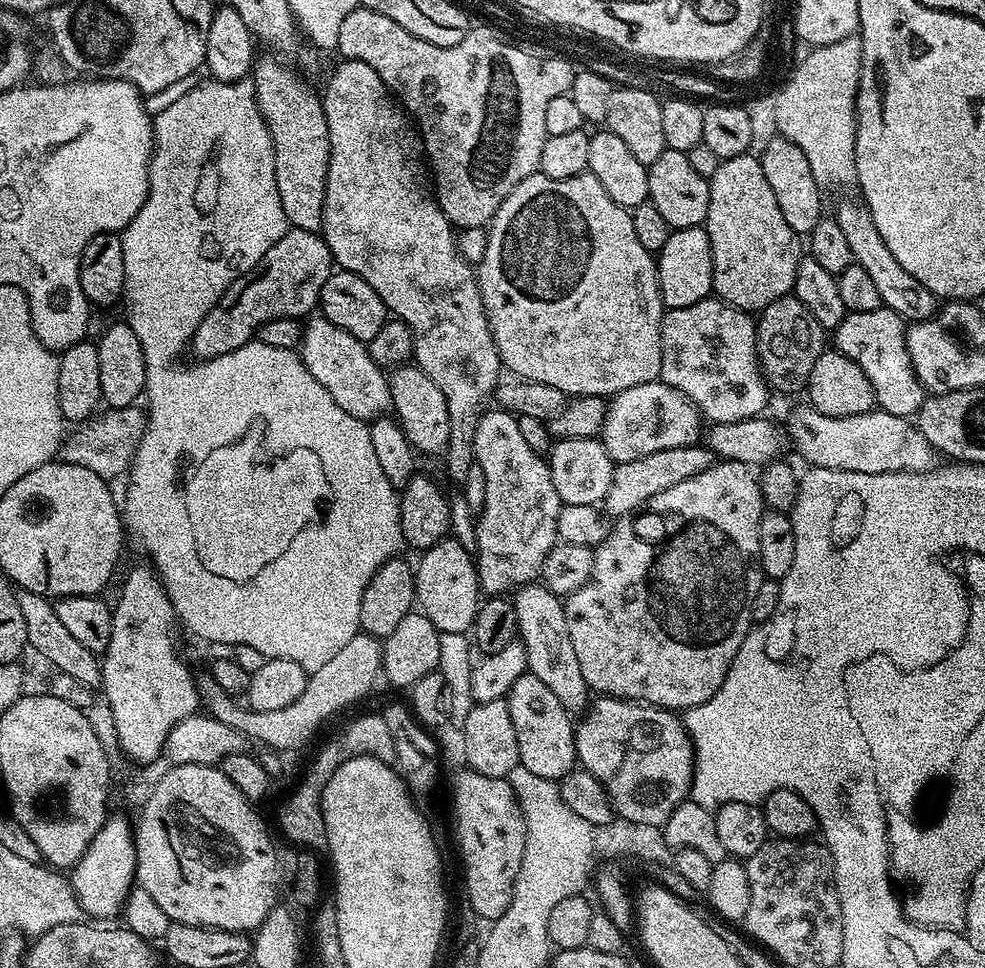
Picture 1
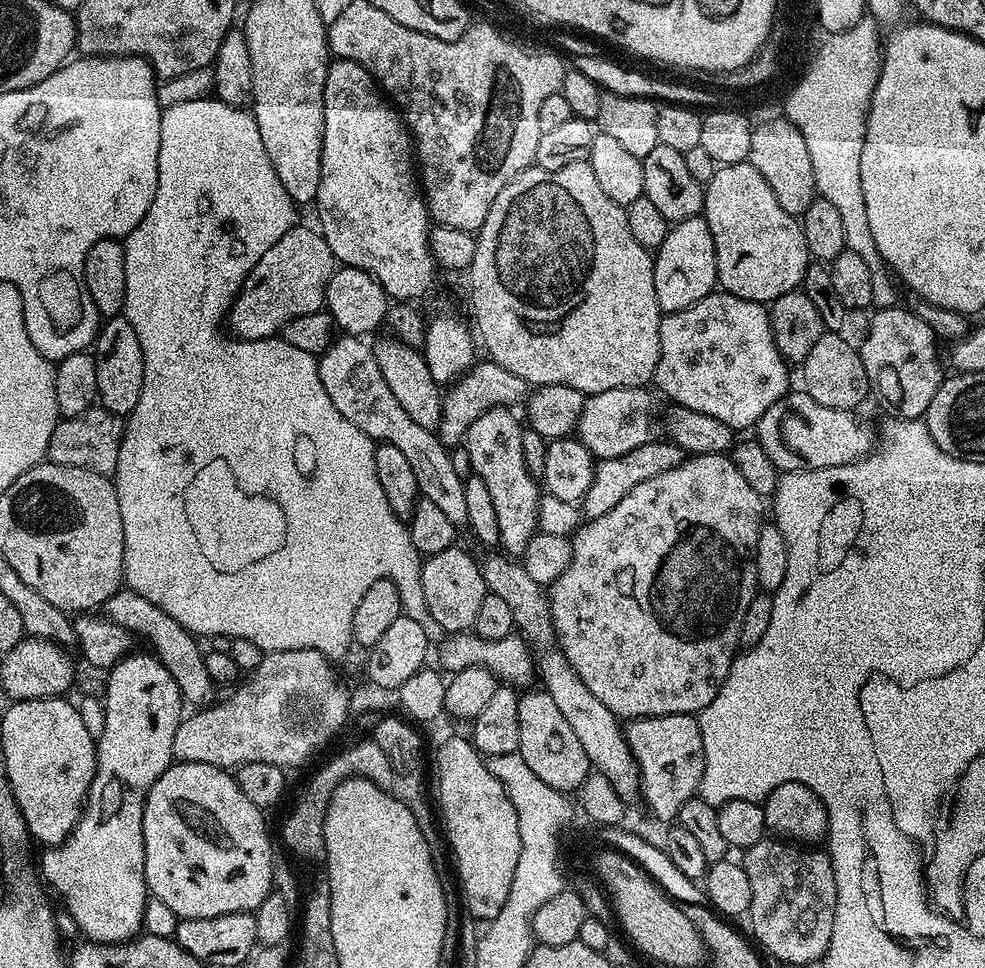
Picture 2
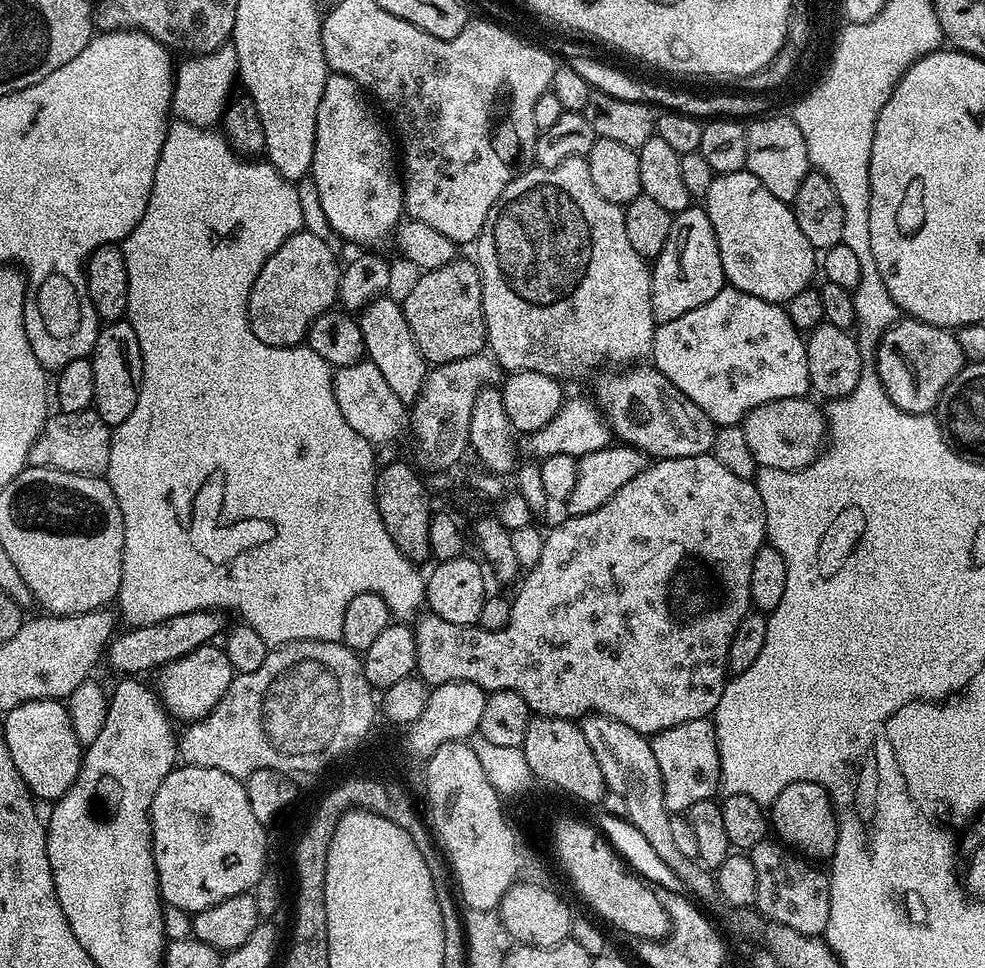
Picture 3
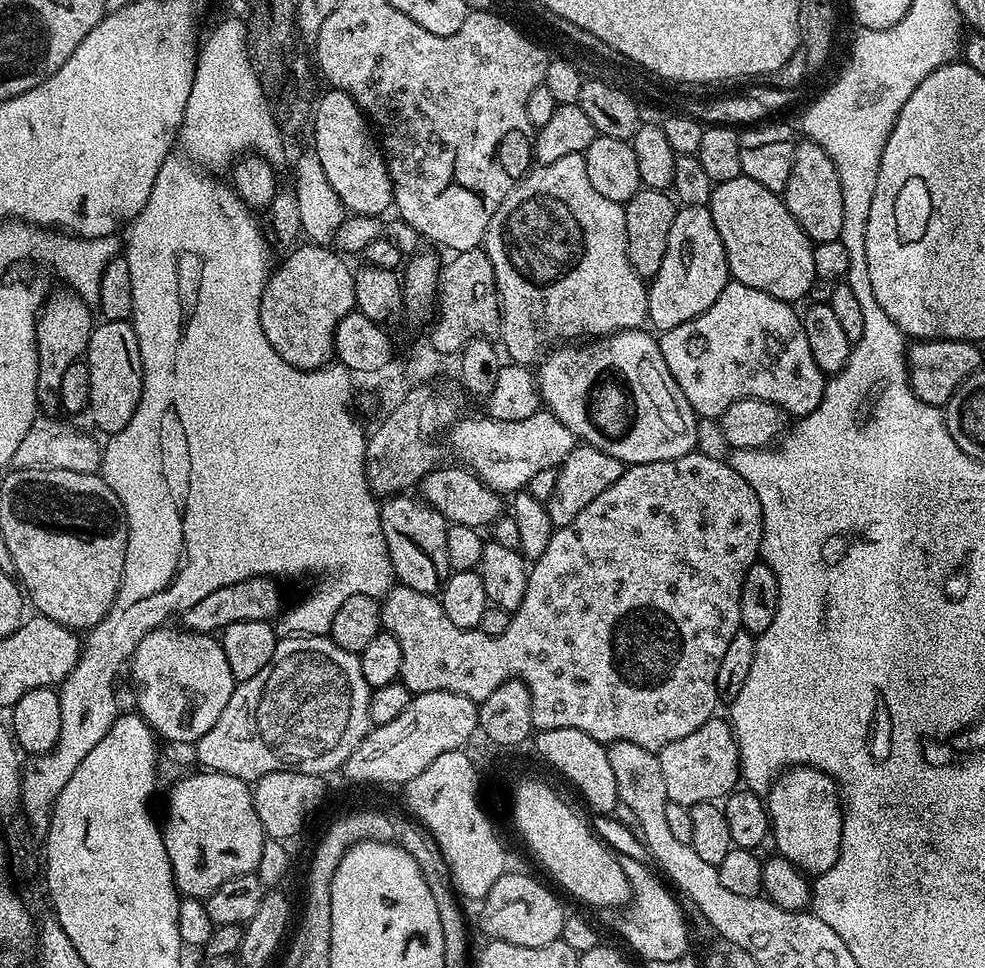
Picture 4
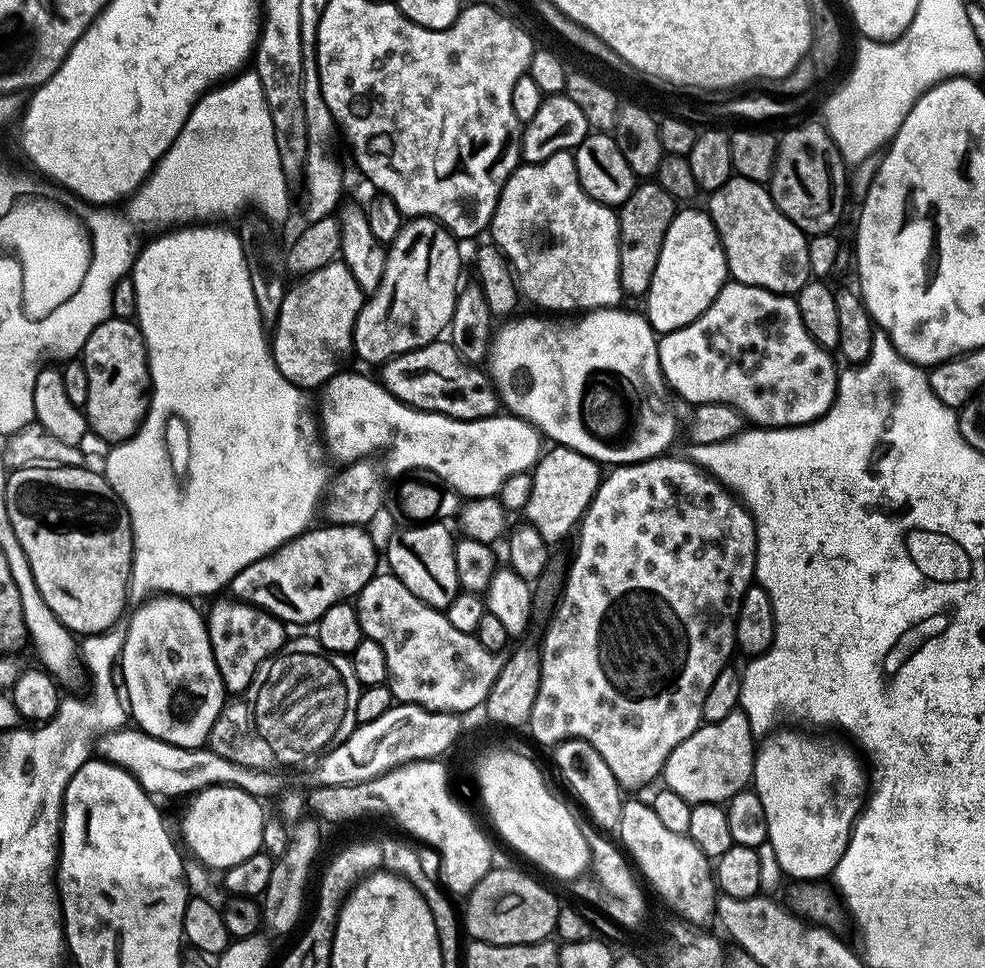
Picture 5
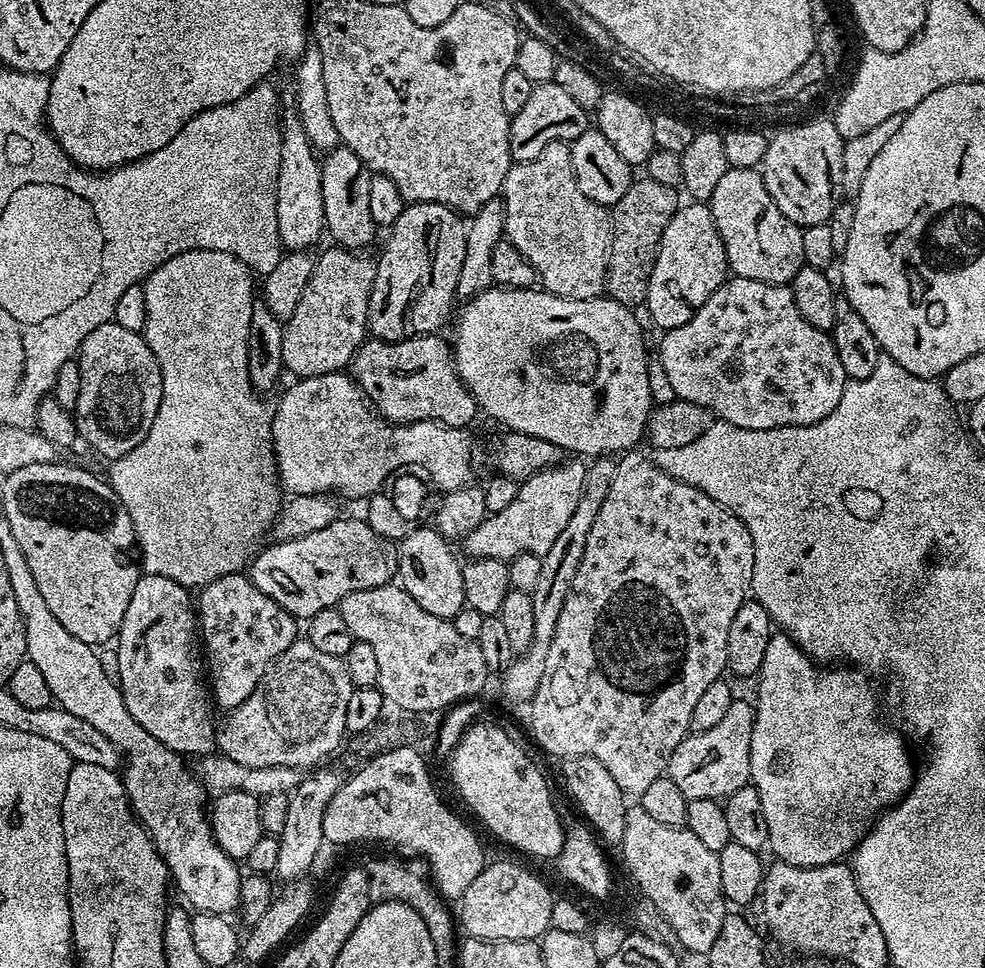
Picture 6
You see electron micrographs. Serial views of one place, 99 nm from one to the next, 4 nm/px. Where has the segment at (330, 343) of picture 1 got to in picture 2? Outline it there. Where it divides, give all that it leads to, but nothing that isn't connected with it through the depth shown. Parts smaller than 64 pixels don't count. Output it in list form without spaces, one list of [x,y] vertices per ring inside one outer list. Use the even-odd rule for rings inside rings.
[[[340,334],[333,339],[332,345],[319,357],[319,361],[322,386],[326,386],[326,394],[330,394],[330,402],[334,402],[338,414],[342,414],[346,422],[354,422],[354,426],[358,426],[358,430],[362,430],[362,434],[374,442],[402,450],[402,455],[414,470],[420,496],[436,503],[445,512],[446,518],[450,518],[450,522],[458,526],[467,525],[465,477],[454,470],[452,452],[440,441],[435,431],[418,426],[418,422],[414,422],[414,418],[402,410],[390,386],[386,386],[382,370],[378,370],[371,347],[359,336]]]

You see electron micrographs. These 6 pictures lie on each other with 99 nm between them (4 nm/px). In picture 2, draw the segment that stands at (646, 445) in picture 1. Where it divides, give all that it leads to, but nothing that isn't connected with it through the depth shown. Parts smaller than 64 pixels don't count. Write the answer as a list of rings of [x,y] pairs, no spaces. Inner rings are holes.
[[[647,387],[602,390],[602,394],[585,399],[575,435],[588,447],[593,458],[597,461],[618,458],[653,439],[652,423],[656,420],[656,404],[648,391]]]

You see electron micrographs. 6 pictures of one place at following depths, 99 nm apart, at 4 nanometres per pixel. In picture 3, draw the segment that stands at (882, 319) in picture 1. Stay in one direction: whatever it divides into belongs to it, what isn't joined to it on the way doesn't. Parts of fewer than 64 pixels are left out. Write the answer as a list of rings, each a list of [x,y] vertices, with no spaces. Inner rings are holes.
[[[901,318],[887,328],[874,349],[874,367],[890,402],[910,414],[931,413],[939,405],[946,386],[964,369],[962,346],[949,329],[921,320]]]

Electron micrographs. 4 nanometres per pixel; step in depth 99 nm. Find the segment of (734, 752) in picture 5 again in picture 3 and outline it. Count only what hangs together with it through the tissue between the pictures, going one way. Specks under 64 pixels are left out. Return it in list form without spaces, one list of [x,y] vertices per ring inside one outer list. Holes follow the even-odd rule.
[[[711,719],[682,722],[651,737],[654,759],[662,774],[664,802],[669,813],[684,814],[694,802],[713,799],[720,788],[720,759],[716,726]]]

